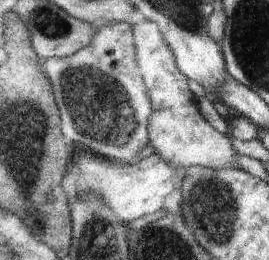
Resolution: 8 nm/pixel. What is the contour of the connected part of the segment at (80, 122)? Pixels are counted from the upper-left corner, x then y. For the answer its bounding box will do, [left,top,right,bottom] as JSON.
[42,22,154,163]

